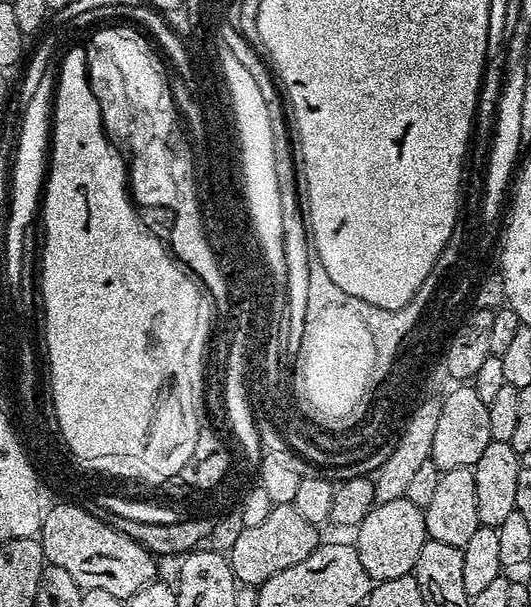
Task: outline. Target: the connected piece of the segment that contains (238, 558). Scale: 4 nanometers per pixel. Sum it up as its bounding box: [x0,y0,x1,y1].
[227,505,322,587]

